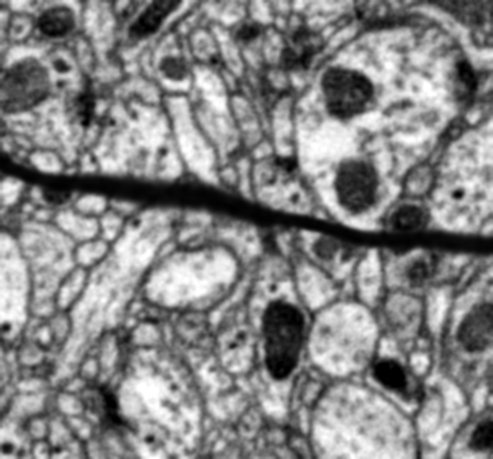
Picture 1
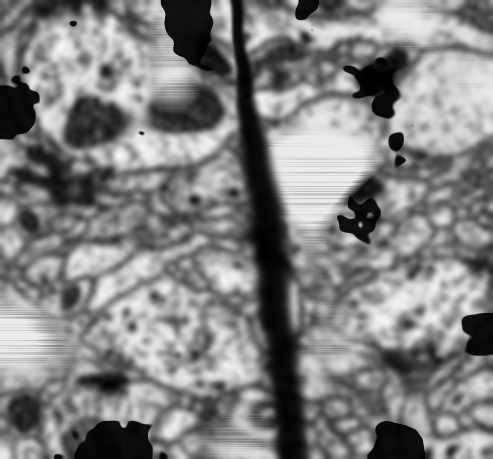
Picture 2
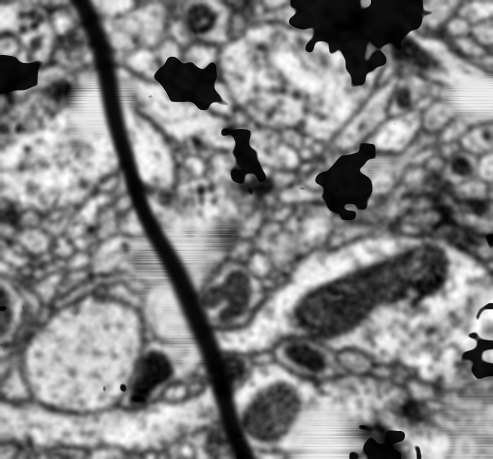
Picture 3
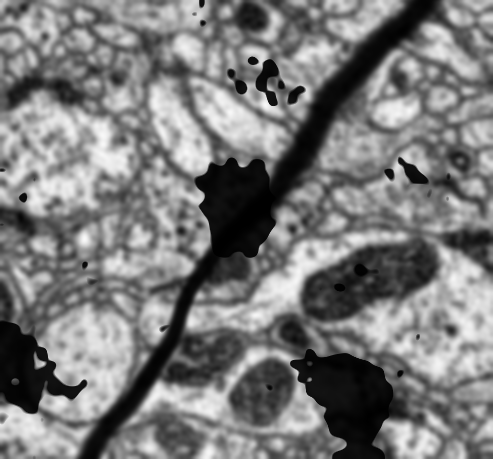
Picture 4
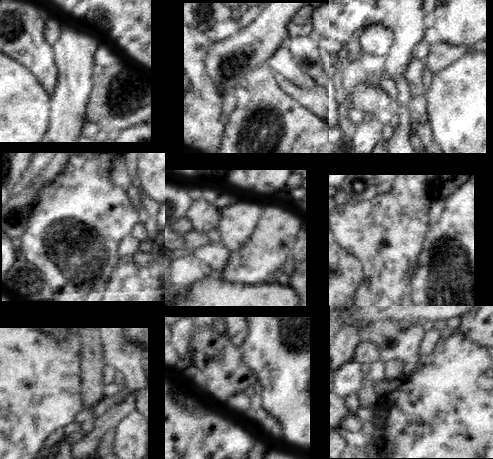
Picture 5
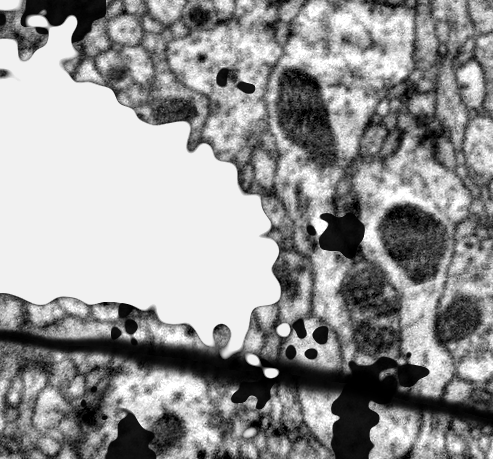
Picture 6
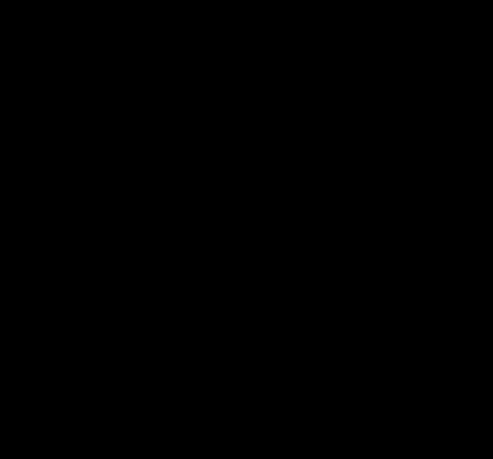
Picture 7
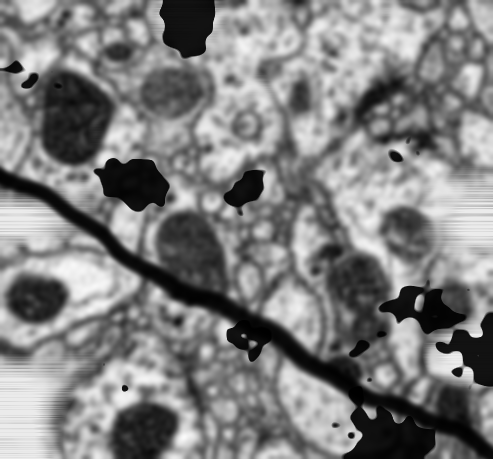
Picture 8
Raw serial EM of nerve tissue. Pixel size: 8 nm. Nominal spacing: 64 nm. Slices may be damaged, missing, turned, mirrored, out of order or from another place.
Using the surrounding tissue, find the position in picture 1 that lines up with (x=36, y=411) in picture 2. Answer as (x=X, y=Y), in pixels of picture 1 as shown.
(x=57, y=34)

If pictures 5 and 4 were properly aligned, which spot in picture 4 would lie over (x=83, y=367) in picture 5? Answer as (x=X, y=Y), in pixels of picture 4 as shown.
(x=475, y=382)

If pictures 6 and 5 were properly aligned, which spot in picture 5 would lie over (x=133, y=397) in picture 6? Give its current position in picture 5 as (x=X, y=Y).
(x=430, y=394)

